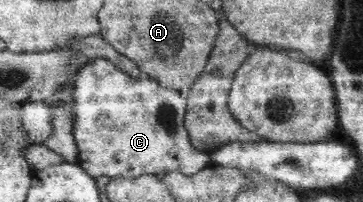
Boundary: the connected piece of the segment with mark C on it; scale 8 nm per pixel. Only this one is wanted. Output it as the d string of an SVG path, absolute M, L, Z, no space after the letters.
M106 58L88 61L75 77L74 94L74 141L78 145L78 165L88 175L138 178L145 174L163 176L169 172L181 172L186 176L198 174L213 164L211 154L197 150L190 141L190 135L184 125L186 100L176 89L162 87L150 77L130 81L124 72Z

